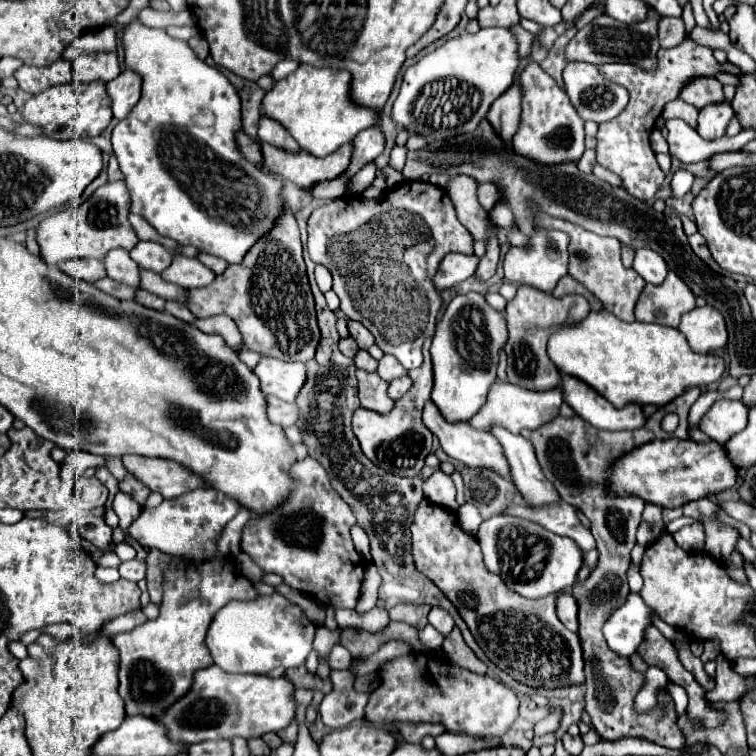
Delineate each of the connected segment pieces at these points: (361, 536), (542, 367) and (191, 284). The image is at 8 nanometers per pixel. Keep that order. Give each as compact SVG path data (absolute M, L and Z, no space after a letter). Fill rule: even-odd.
M355 524L351 528L351 537L355 546L355 550L371 562L371 548L369 548L369 538L367 533L358 524Z
M519 286L517 296L505 308L505 316L509 324L509 342L505 346L505 352L507 352L507 364L509 364L507 376L511 384L517 384L527 390L535 390L535 392L553 390L559 386L561 372L547 354L547 342L555 330L567 324L565 320L569 320L571 316L573 300L575 300L573 294L563 298L553 298L535 288Z
M175 252L171 266L161 274L167 282L179 284L183 288L201 288L215 280L215 272L201 264L197 258L187 258Z

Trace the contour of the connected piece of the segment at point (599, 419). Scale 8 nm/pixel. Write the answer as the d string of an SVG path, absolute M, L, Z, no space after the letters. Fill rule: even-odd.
M565 374L563 382L563 400L599 430L635 430L645 424L645 416L639 404L629 404L627 408L615 408L607 398L587 386L583 380Z

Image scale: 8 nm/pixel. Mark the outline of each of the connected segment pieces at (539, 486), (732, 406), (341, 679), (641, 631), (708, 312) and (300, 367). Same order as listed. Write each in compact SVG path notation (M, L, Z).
M493 428L491 434L501 442L507 462L511 464L513 482L529 508L561 502L557 488L543 476L529 440L519 434L511 434L505 428Z
M719 400L701 418L699 430L705 432L713 442L723 446L733 434L737 434L745 428L747 412L749 410L743 408L743 402Z
M331 670L329 678L333 692L327 694L319 706L319 714L325 726L343 728L353 720L363 718L363 708L367 704L367 694L355 692L355 676L350 670Z
M629 594L627 602L615 610L603 626L609 648L621 656L631 656L643 642L647 628L653 624L652 610L639 594Z
M697 306L683 314L679 330L685 334L693 352L715 352L727 344L725 318L713 306Z
M263 358L253 372L261 380L263 394L279 396L281 400L295 402L307 382L307 366L301 362L283 362L277 358Z

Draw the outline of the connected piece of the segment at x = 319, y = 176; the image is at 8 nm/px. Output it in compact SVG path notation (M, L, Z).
M263 144L263 158L269 172L305 190L313 184L321 184L343 174L351 160L351 144L343 144L339 150L335 150L325 158L315 158L307 152L291 156L291 152L283 152L281 148L271 148L271 144Z

